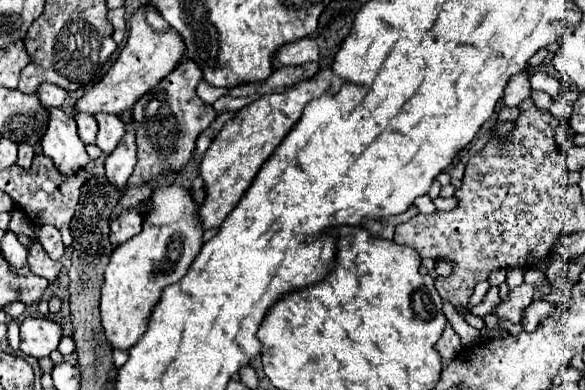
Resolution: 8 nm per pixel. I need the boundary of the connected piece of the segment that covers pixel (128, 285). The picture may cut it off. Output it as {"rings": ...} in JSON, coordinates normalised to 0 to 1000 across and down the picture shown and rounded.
{"rings":[[[292,472],[292,477],[272,482],[272,492],[265,492],[265,503],[258,508],[258,554],[251,554],[251,564],[244,564],[244,590],[234,605],[227,605],[227,615],[217,615],[197,636],[186,662],[186,677],[179,687],[179,728],[173,738],[173,826],[179,841],[179,862],[193,892],[221,897],[224,887],[234,882],[234,872],[251,846],[255,810],[258,810],[265,779],[272,774],[279,738],[306,723],[326,687],[333,656],[344,646],[347,595],[350,590],[340,564],[340,523],[330,513],[330,503],[320,482],[313,482],[306,472]]]}

